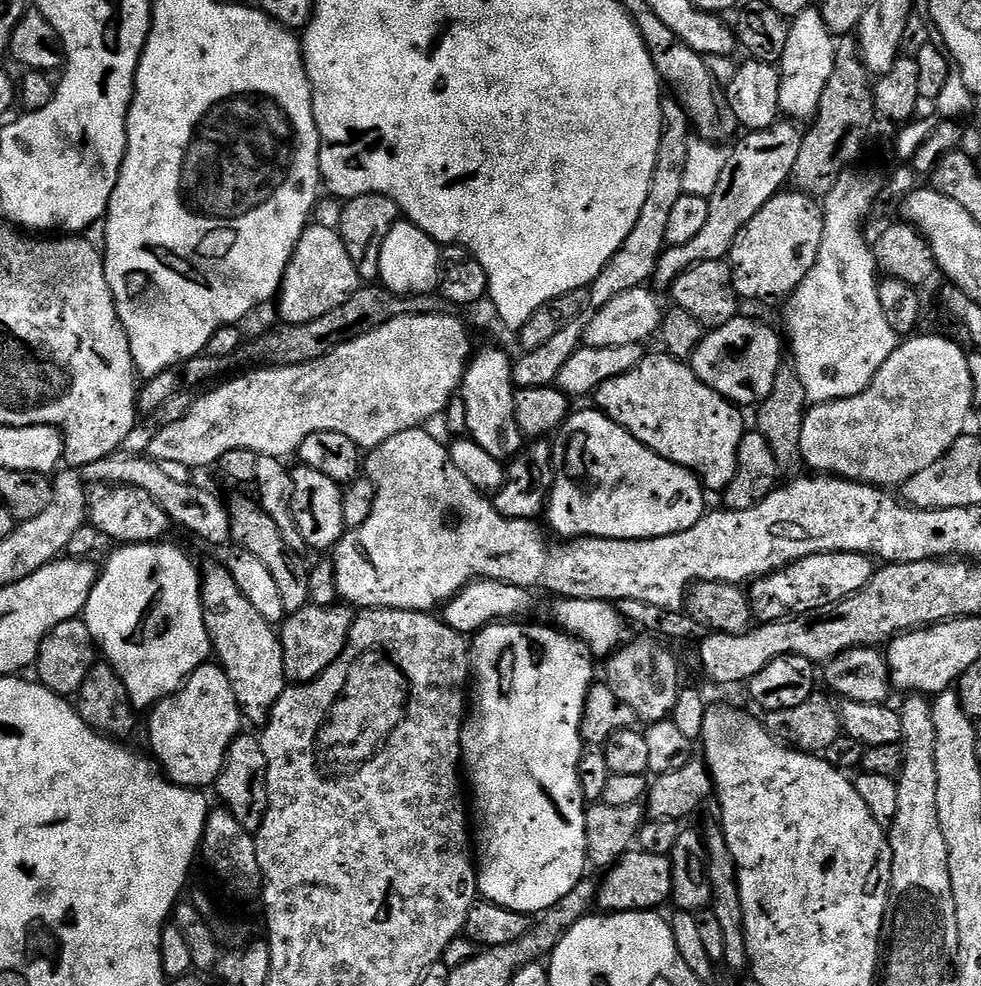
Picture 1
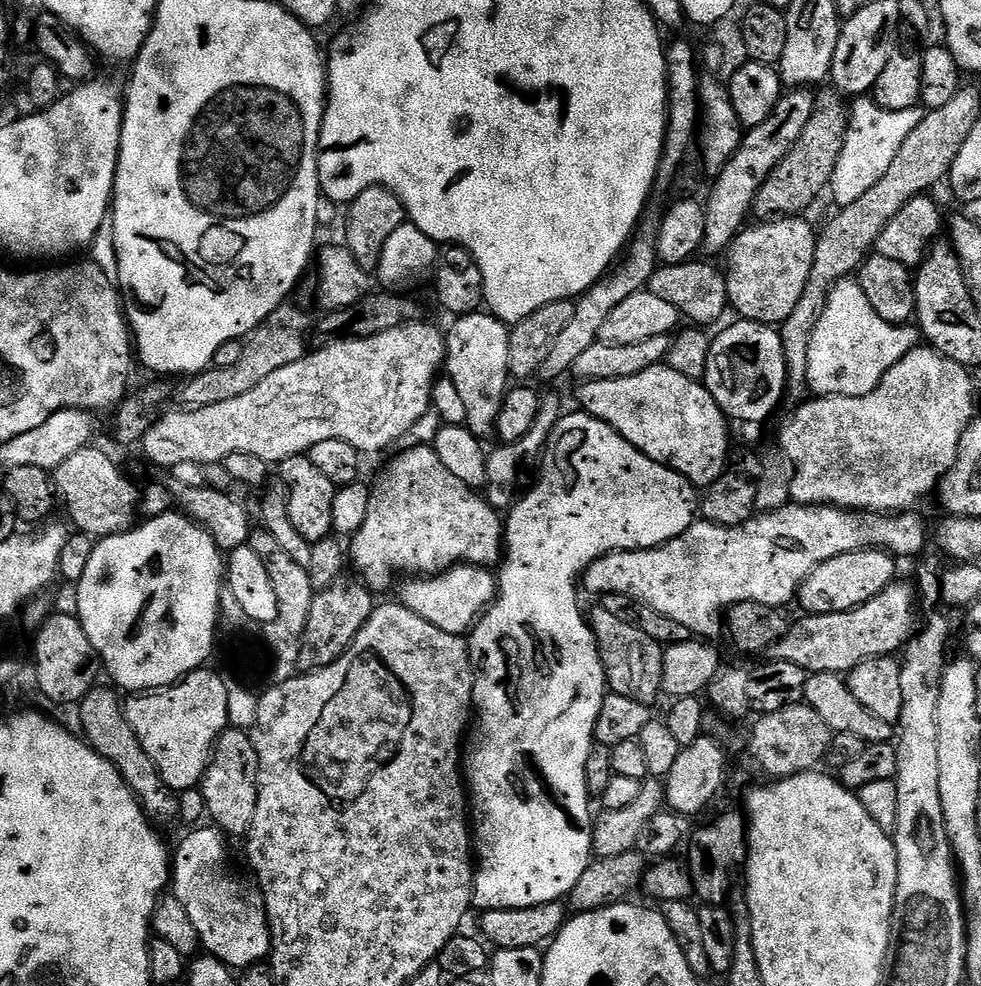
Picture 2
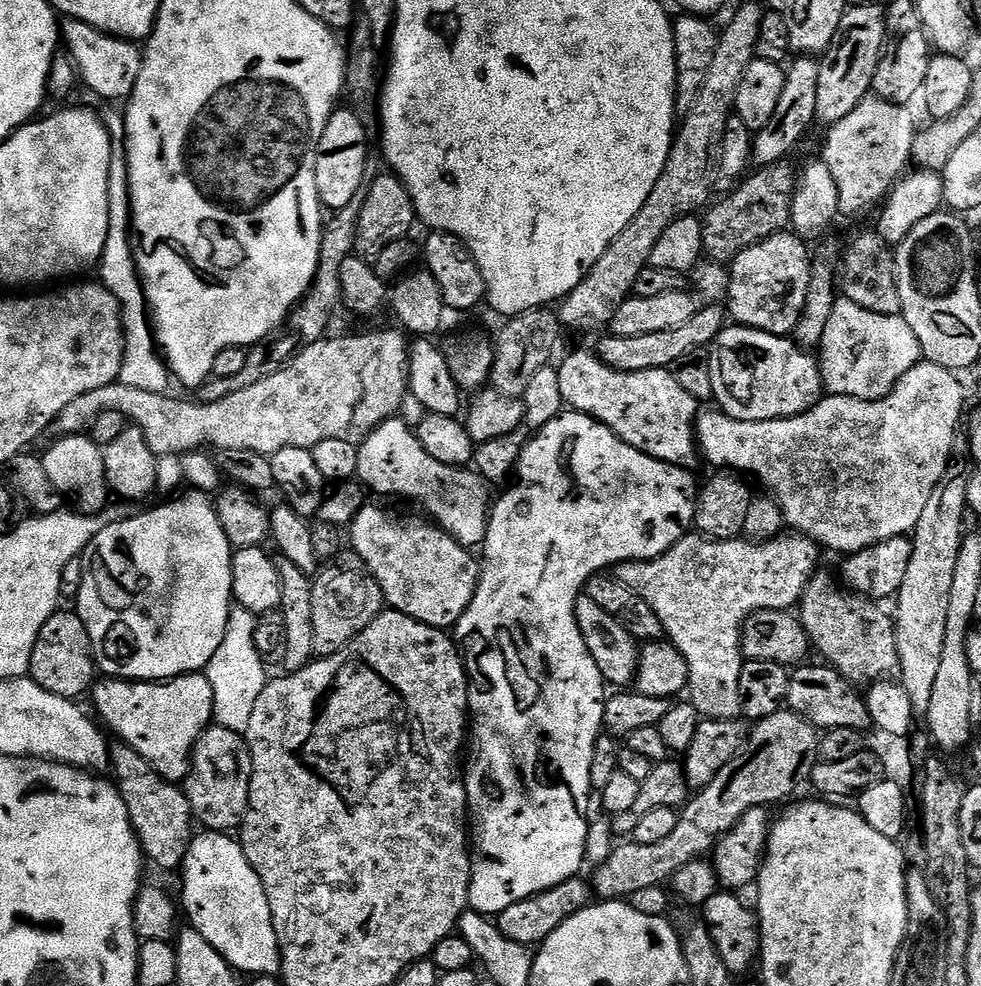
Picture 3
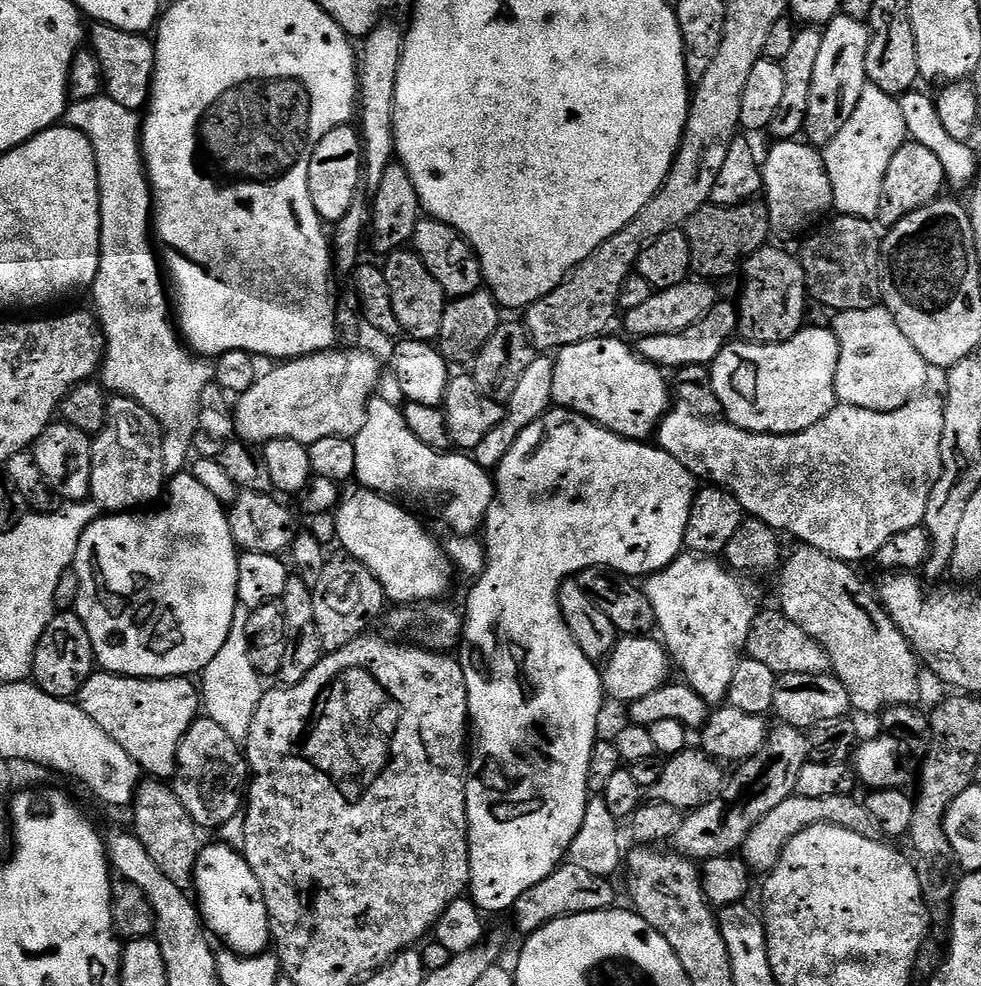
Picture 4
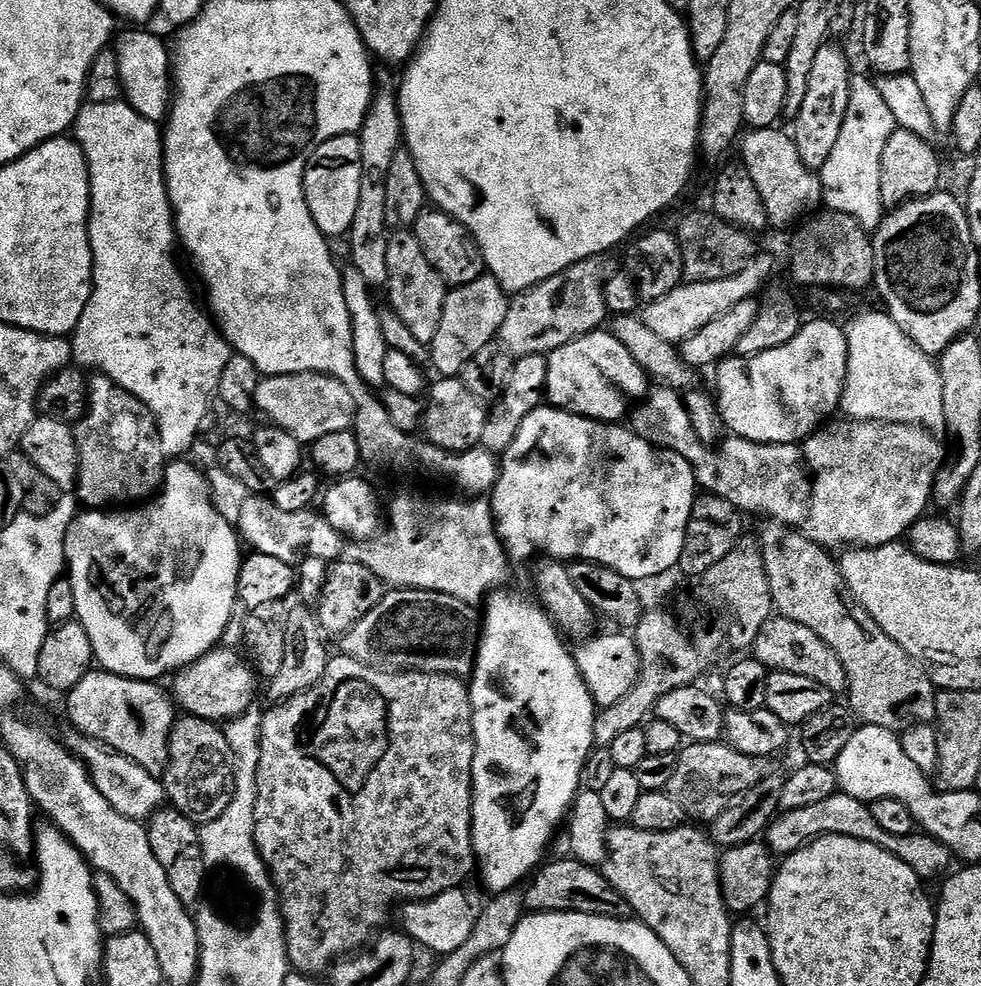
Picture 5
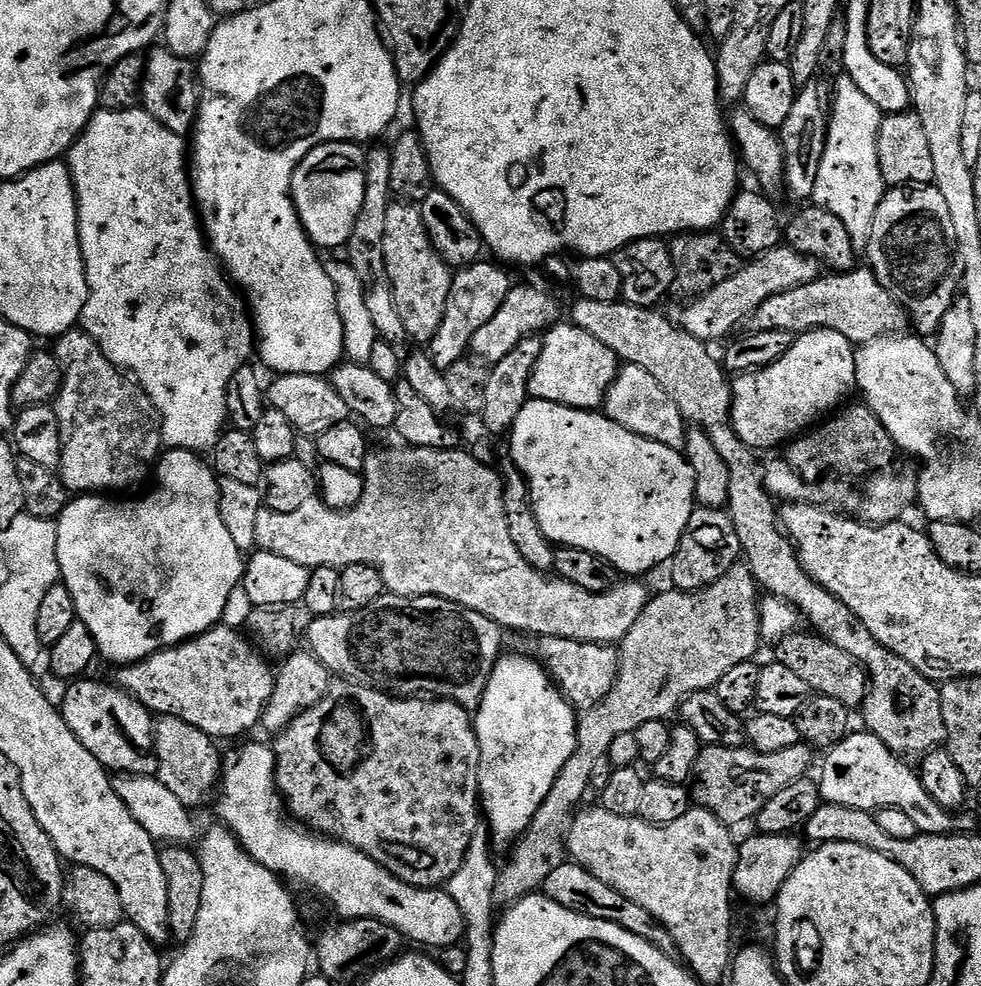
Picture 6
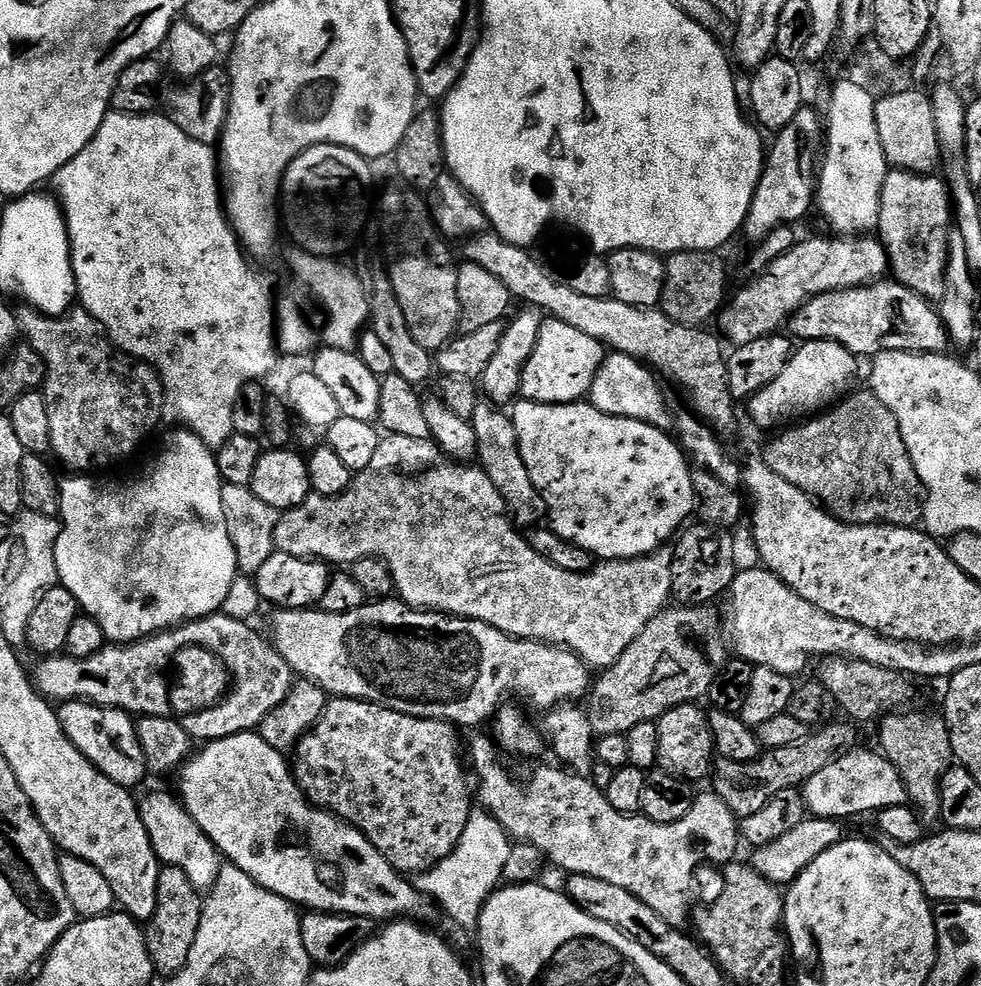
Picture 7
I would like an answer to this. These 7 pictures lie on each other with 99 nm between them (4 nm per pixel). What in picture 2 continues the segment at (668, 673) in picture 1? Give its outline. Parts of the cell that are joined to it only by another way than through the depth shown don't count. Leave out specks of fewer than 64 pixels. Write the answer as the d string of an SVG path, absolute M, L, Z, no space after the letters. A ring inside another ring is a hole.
M596 608L590 612L592 632L600 645L600 661L604 667L606 684L611 691L622 694L626 698L634 698L634 702L655 705L656 695L661 695L662 662L664 648L643 628L623 620L616 612L608 608Z

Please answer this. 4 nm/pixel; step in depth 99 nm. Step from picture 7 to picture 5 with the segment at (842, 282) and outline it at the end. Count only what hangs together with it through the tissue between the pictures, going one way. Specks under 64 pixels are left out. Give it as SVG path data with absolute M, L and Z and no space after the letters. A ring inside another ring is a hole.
M757 254L738 274L730 278L718 278L718 282L681 282L677 288L670 290L662 298L645 303L642 308L642 319L658 338L666 338L666 342L677 346L683 344L690 334L698 334L702 326L714 322L714 318L722 318L738 302L746 302L757 295L756 291L776 272L776 260L772 256Z

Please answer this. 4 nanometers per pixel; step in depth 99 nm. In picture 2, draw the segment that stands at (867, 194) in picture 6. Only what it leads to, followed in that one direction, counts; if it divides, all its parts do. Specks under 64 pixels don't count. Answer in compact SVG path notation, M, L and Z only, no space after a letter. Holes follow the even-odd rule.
M860 98L851 105L848 132L844 135L842 154L838 158L838 166L830 185L830 196L832 192L837 209L850 206L850 202L858 202L866 190L874 190L874 186L882 182L882 174L886 174L890 162L894 162L898 150L917 129L924 114L925 109L920 106L910 110L886 110L872 98Z

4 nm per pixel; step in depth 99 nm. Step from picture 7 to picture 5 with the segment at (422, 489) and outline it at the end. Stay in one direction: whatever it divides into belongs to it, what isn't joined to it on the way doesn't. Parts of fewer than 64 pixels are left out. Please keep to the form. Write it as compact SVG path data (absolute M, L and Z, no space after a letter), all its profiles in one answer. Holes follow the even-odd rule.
M404 492L401 496L396 496L392 500L392 505L386 508L386 527L382 534L375 538L361 543L356 546L353 552L350 552L351 559L362 562L366 566L370 566L370 570L374 570L374 574L378 574L378 578L384 581L385 585L391 586L393 589L401 588L417 588L418 590L426 590L427 592L437 592L438 594L450 594L450 598L458 598L462 602L473 606L479 605L485 598L492 595L493 592L503 589L504 584L508 580L508 564L510 565L510 557L504 550L504 544L500 540L499 534L496 532L496 520L492 517L492 505L484 498L462 498L464 500L443 500L440 496L415 496L412 492ZM264 494L249 495L248 501L246 501L242 510L242 518L238 525L238 535L247 547L249 544L249 549L252 552L270 554L270 558L278 558L281 562L286 562L293 566L299 565L300 561L308 556L310 558L322 558L331 562L341 559L345 555L345 537L341 536L338 530L334 530L334 526L330 526L330 522L319 511L298 510L297 512L291 512L290 510L278 510L275 502Z

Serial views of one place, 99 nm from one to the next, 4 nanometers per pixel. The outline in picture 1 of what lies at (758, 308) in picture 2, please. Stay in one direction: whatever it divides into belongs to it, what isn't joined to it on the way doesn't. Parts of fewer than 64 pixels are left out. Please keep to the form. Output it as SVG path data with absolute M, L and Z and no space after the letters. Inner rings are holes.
M781 190L742 226L738 238L734 238L730 263L737 296L752 304L787 301L815 266L823 241L823 207L805 192Z

